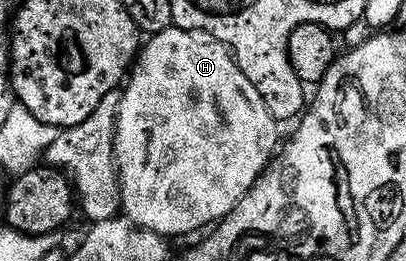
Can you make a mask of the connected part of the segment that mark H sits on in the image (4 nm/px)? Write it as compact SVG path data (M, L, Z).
M176 27L152 34L140 46L127 74L127 80L117 98L113 156L117 159L117 184L121 191L120 212L123 214L124 220L133 225L140 225L143 229L149 229L153 233L159 233L166 239L174 239L173 237L179 236L180 233L193 233L196 229L204 230L206 227L212 226L233 210L235 203L239 203L239 199L243 199L245 192L253 186L255 179L265 170L279 145L277 129L279 129L278 122L274 121L272 115L267 111L259 91L255 91L255 87L251 87L251 79L247 79L247 75L243 75L243 71L238 67L237 61L224 40L214 39L212 36L192 29Z

